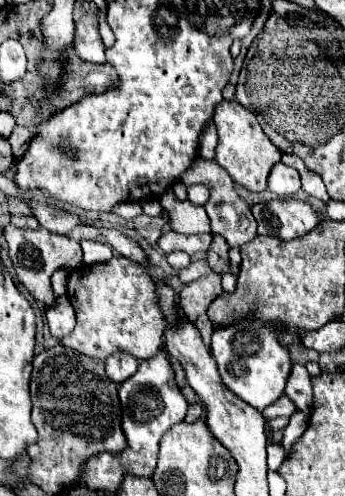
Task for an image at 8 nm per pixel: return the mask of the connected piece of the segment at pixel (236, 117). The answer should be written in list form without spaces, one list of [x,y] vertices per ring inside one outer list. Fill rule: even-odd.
[[[237,100],[233,102],[221,102],[217,104],[213,122],[219,132],[219,144],[217,144],[217,156],[215,162],[223,166],[235,184],[251,190],[251,192],[263,192],[267,188],[267,176],[271,168],[281,160],[281,150],[273,146],[273,142],[265,136],[261,130],[257,118],[253,112],[243,108]]]

